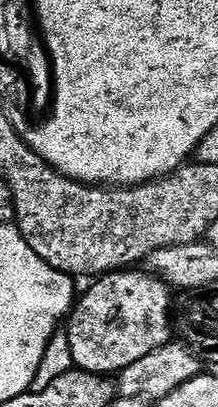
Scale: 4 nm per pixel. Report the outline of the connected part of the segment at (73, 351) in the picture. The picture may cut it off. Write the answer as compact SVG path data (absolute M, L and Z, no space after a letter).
M118 269L108 272L96 280L97 283L85 296L76 300L75 306L68 316L67 327L69 323L69 355L73 358L72 366L82 371L90 371L92 375L100 375L102 377L113 377L118 373L125 371L127 365L133 365L135 361L139 361L139 357L143 357L147 353L151 353L155 349L165 346L171 339L171 288L164 279L158 278L148 270L131 271L135 269Z

